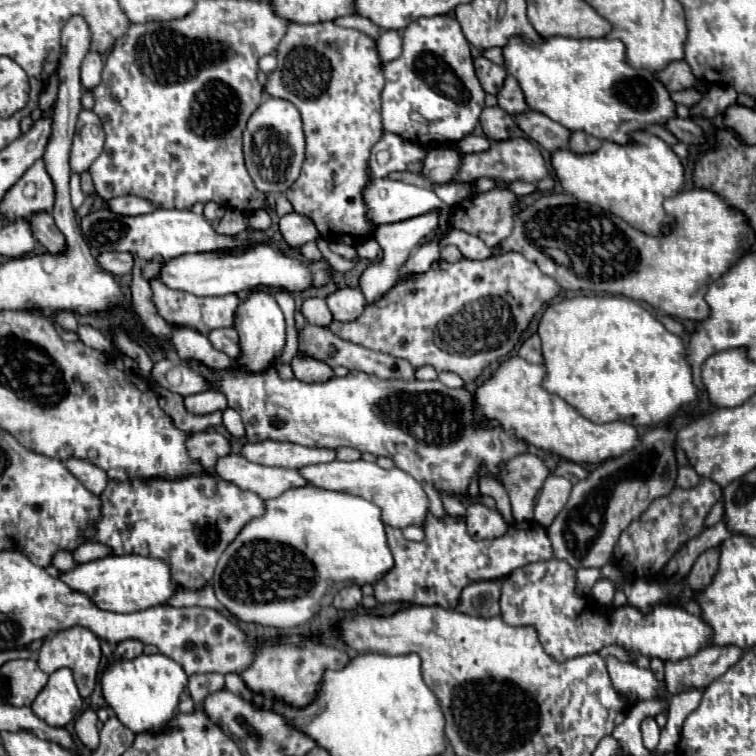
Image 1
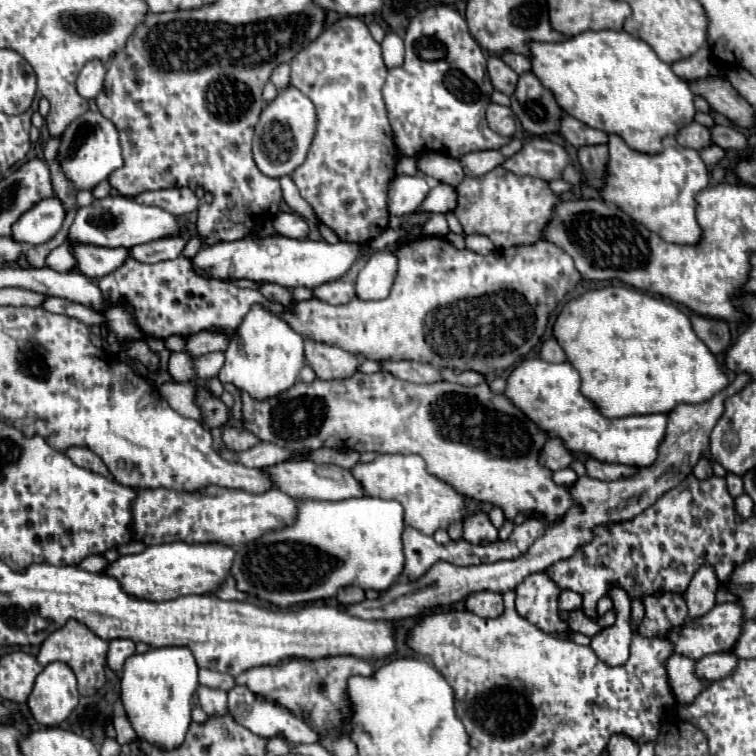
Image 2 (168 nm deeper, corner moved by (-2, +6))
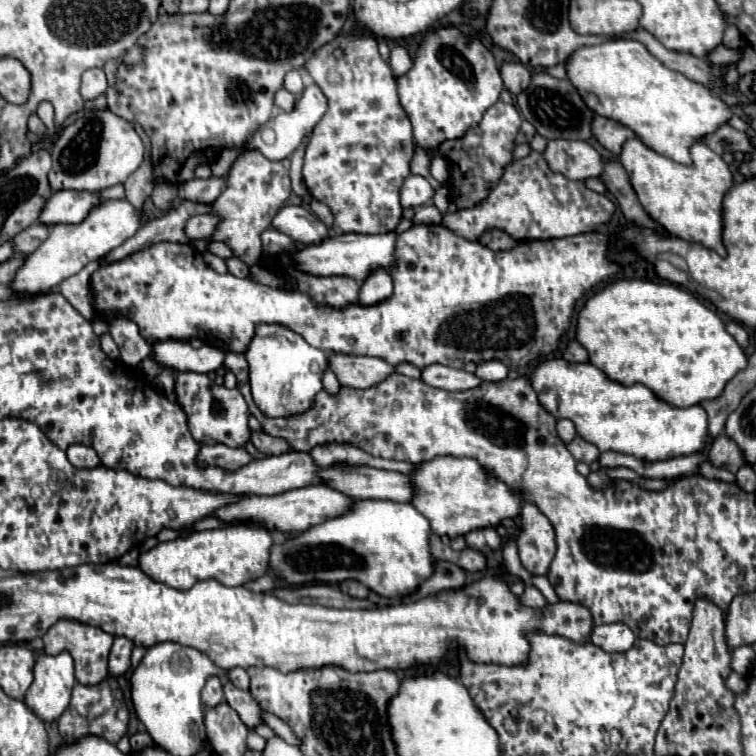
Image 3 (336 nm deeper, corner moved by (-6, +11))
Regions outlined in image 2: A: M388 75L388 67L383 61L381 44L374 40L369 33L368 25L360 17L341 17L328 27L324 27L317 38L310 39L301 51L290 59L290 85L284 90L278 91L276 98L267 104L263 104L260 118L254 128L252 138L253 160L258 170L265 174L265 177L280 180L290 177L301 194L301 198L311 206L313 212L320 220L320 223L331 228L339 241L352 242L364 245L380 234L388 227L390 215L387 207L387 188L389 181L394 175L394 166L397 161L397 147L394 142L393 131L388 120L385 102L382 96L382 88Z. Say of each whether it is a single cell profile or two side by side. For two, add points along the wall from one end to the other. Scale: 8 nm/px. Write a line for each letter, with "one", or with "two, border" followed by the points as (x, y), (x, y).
A: two, border (290, 85), (296, 87), (309, 100), (315, 114), (315, 131), (305, 158), (290, 176)

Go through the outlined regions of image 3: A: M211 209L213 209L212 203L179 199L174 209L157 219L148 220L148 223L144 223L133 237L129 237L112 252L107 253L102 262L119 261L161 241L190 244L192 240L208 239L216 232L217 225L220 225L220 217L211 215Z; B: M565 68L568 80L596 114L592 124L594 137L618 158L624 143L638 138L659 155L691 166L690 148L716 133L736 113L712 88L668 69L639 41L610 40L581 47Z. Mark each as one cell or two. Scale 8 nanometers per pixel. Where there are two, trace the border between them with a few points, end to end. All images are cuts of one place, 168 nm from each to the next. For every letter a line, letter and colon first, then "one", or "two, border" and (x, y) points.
A: two, border (210, 213), (195, 214), (186, 222), (184, 231), (190, 241)
B: two, border (596, 115), (600, 114), (617, 120), (628, 126), (637, 137)

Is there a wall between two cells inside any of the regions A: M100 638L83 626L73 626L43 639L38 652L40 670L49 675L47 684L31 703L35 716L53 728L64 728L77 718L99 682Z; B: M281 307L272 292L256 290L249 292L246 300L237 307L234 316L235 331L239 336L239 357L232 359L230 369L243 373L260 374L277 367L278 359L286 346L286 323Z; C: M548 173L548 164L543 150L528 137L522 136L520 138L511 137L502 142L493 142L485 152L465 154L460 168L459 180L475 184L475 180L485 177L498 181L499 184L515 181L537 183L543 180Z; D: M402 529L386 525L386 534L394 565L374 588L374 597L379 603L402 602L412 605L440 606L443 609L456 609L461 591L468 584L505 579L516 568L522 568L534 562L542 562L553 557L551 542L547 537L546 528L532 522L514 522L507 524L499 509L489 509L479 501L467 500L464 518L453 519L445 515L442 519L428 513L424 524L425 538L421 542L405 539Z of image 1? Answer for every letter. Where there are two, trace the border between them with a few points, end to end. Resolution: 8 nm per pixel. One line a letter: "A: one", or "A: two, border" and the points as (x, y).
A: two, border (49, 675), (59, 667), (67, 667), (72, 672), (78, 693), (85, 701)
B: one
C: one
D: two, border (464, 518), (466, 531), (474, 539), (478, 540), (498, 537), (510, 525)

